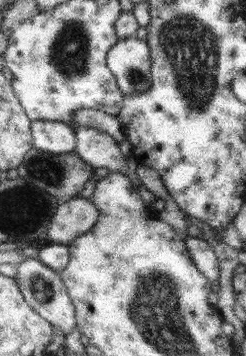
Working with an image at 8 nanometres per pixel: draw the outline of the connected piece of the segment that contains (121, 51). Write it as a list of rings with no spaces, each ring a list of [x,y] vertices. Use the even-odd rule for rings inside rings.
[[[118,38],[108,53],[107,65],[114,73],[122,96],[140,94],[150,88],[149,49],[138,38]]]

